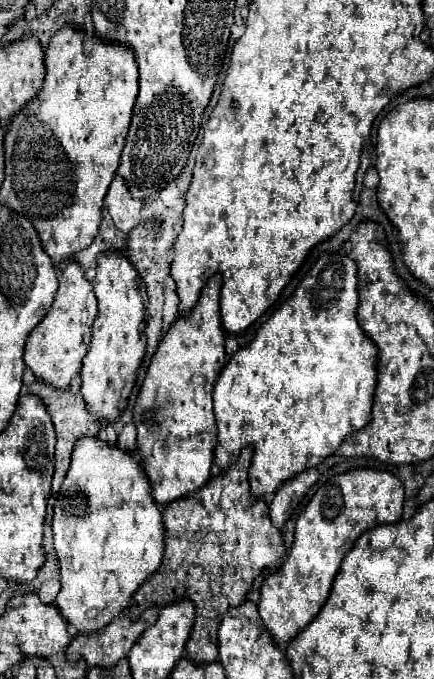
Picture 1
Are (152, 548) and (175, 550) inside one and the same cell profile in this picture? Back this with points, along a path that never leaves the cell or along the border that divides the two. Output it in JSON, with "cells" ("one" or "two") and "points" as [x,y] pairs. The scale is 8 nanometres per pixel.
{"cells":"two","points":[[132,599],[138,588],[145,584],[162,565],[165,548],[165,530],[164,523],[162,522],[162,511],[159,509],[160,506]]}

